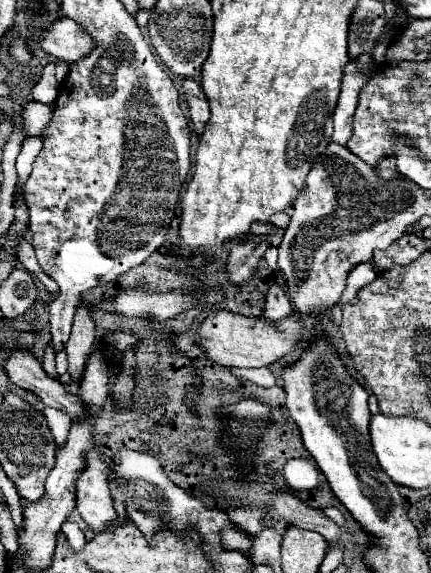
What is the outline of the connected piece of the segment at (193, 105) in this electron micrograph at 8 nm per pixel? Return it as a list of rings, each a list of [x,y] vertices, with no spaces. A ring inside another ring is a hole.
[[[189,78],[183,80],[183,94],[185,94],[185,102],[189,106],[189,114],[191,114],[191,122],[195,126],[195,132],[201,134],[201,130],[205,128],[205,122],[209,120],[207,98],[205,98],[201,86]]]

